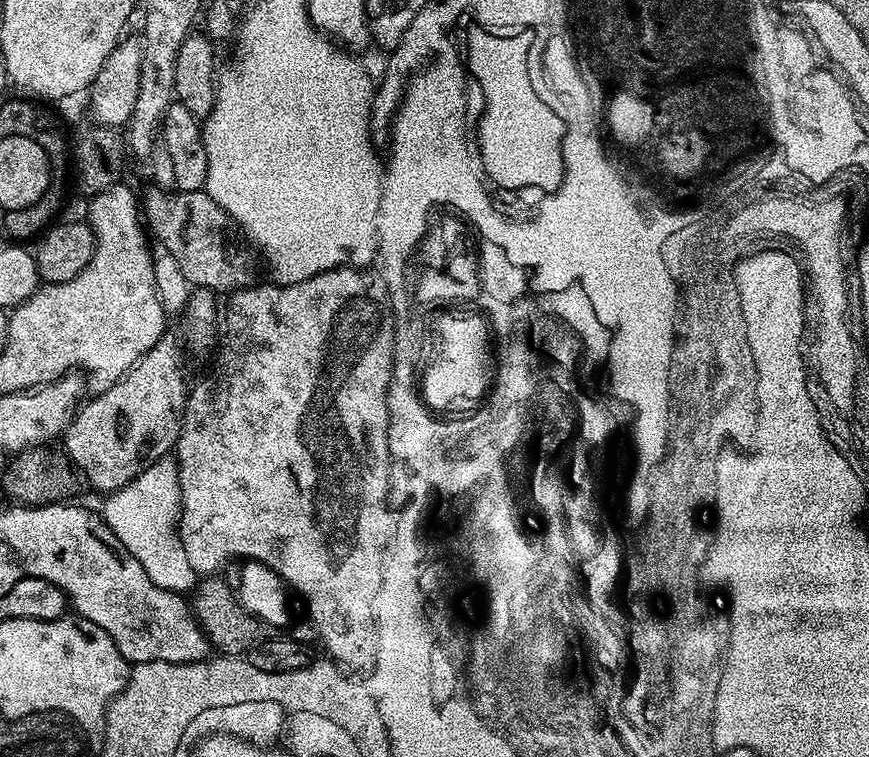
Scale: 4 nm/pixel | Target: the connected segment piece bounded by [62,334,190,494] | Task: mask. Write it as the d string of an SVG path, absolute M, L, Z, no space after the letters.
M171 334L161 336L160 341L118 382L111 384L105 392L95 393L92 401L89 399L81 403L76 415L64 429L64 452L72 459L71 467L77 473L80 471L88 479L89 486L97 488L102 494L116 492L126 486L152 463L167 457L175 449L184 417L184 404L190 391L190 380L184 377L186 348L181 341L180 344Z

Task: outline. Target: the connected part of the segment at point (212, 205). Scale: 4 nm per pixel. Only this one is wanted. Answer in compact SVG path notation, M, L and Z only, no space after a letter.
M154 184L149 185L144 196L142 194L142 216L151 237L162 244L165 253L174 257L191 287L230 294L253 283L252 256L234 242L228 245L231 221L208 192L203 189L167 192Z

